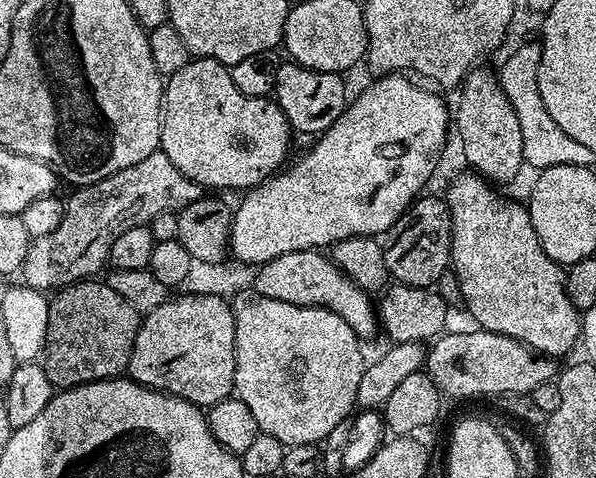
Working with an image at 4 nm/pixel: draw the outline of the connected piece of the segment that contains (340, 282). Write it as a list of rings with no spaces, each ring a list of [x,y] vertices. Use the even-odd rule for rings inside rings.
[[[317,249],[291,251],[291,255],[279,255],[256,270],[252,288],[259,295],[279,299],[283,303],[296,305],[319,305],[322,309],[335,311],[357,332],[358,338],[366,339],[379,329],[379,313],[369,302],[370,294],[361,289],[324,252]]]

